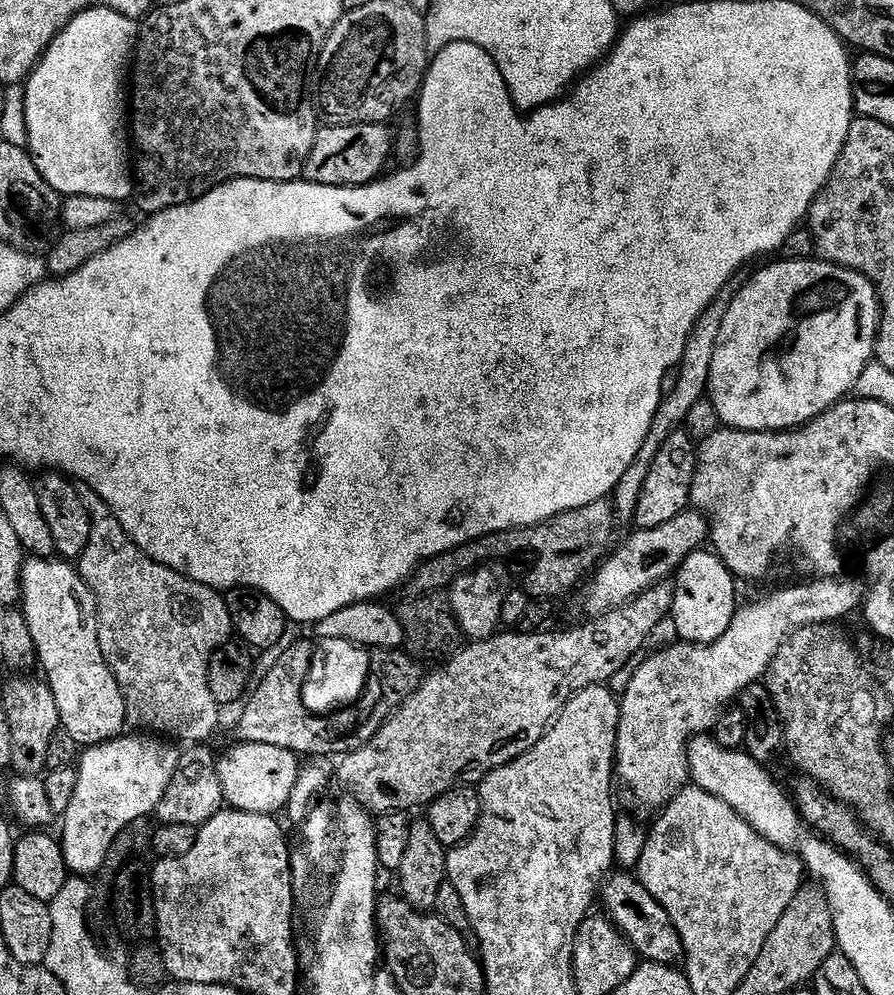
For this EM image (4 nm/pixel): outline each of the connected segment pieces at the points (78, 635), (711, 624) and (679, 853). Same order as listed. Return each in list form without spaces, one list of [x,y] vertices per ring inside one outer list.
[[[28,558],[24,561],[23,568],[20,569],[20,587],[22,589],[22,611],[26,622],[30,626],[30,634],[34,638],[34,646],[36,647],[36,660],[44,663],[43,675],[46,682],[55,695],[60,710],[60,723],[62,728],[69,732],[70,737],[74,738],[80,746],[91,746],[101,744],[107,740],[113,740],[116,736],[121,735],[125,731],[128,711],[126,710],[126,702],[124,696],[120,693],[118,682],[114,678],[114,674],[110,670],[110,666],[106,662],[106,658],[102,654],[102,646],[100,645],[100,618],[98,615],[98,601],[95,591],[90,587],[89,581],[80,577],[80,572],[76,568],[71,568],[64,558]]]
[[[697,550],[691,552],[675,573],[674,591],[672,594],[671,623],[676,623],[680,631],[679,639],[694,644],[713,644],[730,626],[736,616],[737,577],[732,575],[724,561],[715,551]]]
[[[685,786],[671,804],[657,816],[660,817],[657,818],[652,832],[650,828],[647,833],[648,841],[642,850],[642,858],[638,865],[638,879],[646,890],[650,890],[650,894],[659,904],[664,900],[670,901],[670,906],[666,906],[664,909],[666,914],[670,914],[672,924],[678,930],[680,940],[684,944],[684,956],[689,972],[693,974],[717,972],[720,976],[728,976],[731,972],[736,972],[735,974],[740,976],[750,974],[750,970],[754,970],[754,966],[758,962],[758,954],[762,954],[762,946],[766,946],[766,938],[770,938],[770,934],[774,934],[774,926],[778,926],[778,918],[782,918],[782,914],[786,914],[786,906],[790,906],[790,902],[794,902],[798,890],[805,883],[806,869],[801,857],[783,852],[779,848],[779,843],[773,842],[759,833],[747,818],[732,808],[731,804],[727,804],[722,798],[704,792],[703,789],[695,786]]]

